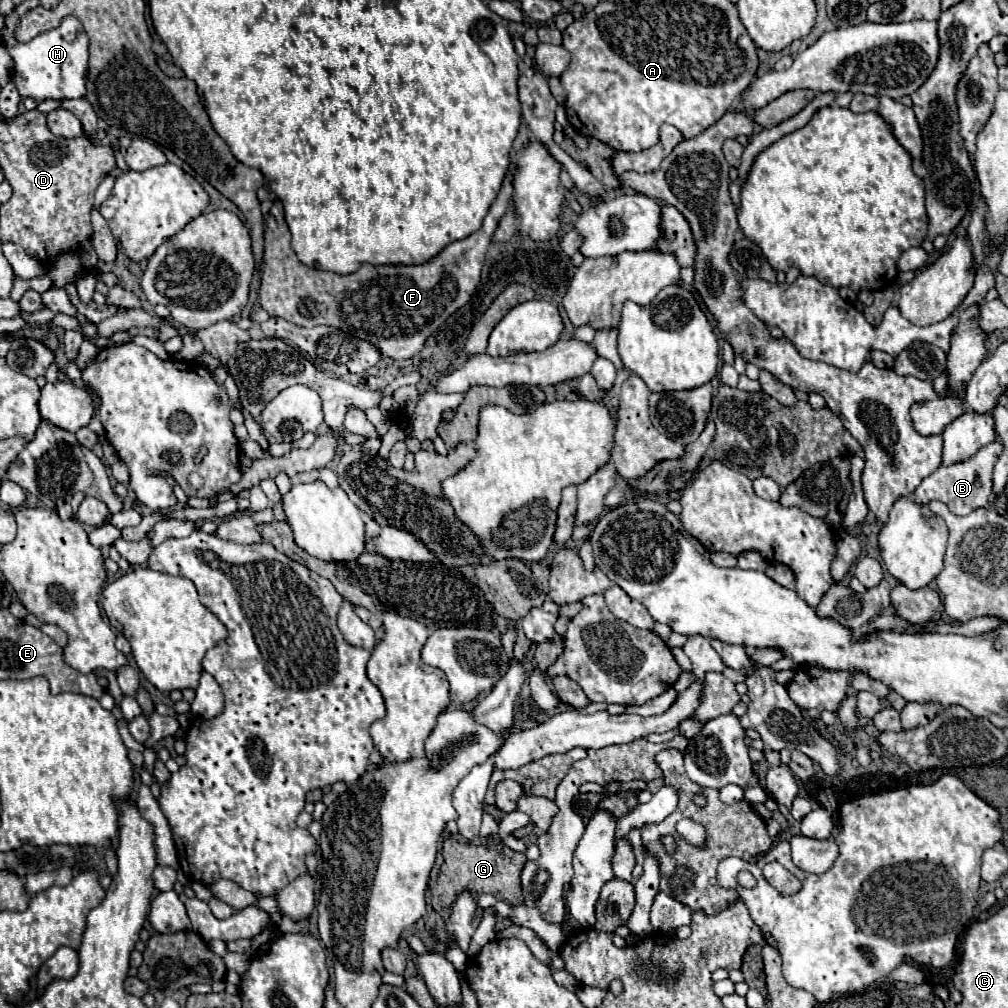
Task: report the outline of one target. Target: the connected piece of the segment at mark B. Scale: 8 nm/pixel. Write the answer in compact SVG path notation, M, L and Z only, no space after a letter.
M993 441L991 445L977 451L969 461L955 463L949 467L939 467L933 475L923 479L921 485L915 489L913 493L915 503L927 503L931 499L939 499L955 515L969 515L979 507L987 507L993 501L993 467L997 463L999 453L1001 453L1001 443Z

